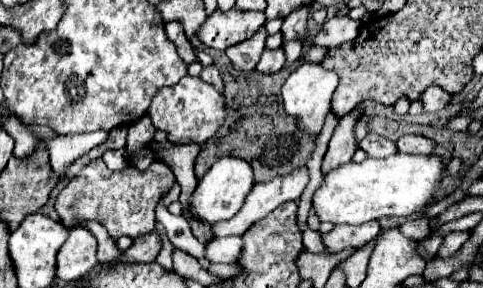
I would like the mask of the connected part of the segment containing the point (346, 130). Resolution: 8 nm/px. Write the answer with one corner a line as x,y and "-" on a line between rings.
353,110
347,116
343,116
339,120
339,124
335,126
335,132
329,140
327,154
323,158
323,174
327,174
329,170
333,170
339,164
351,162
351,158
357,150
357,142
355,142
355,136
353,136
353,128
355,128
357,120
359,120
359,112

